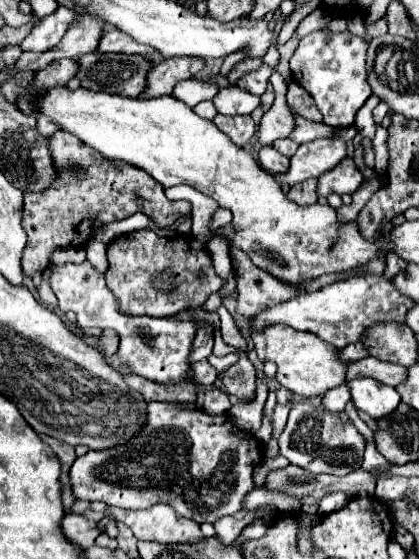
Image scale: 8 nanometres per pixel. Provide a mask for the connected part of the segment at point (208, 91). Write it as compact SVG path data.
M191 78L191 80L181 80L175 90L173 90L173 96L181 102L185 102L187 106L197 106L199 102L203 100L211 100L213 96L217 94L217 86L209 84L209 82L203 82L199 78Z

